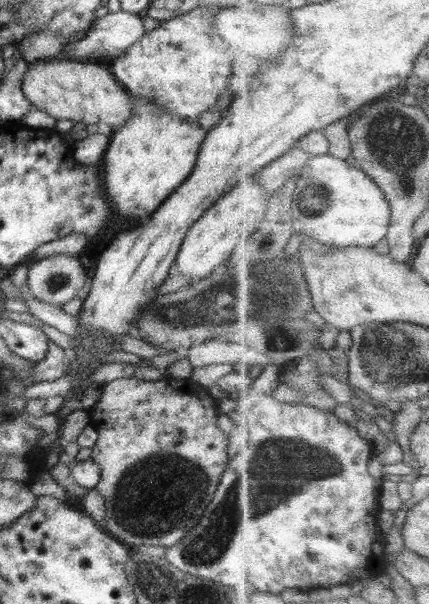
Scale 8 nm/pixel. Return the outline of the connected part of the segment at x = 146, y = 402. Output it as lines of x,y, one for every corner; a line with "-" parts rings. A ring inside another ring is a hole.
166,377
158,381
140,380
138,378
119,378
102,384
101,397
98,402
88,409
89,424
96,428
98,437
92,447
91,458
100,466
100,481
96,489
104,497
106,507
106,525
104,529
117,540
129,543
130,545
162,545
165,548
178,544
183,537
200,521
204,510
208,507
218,489
218,481
222,472
226,469
228,460
232,454
233,447
237,443
236,432
230,432
218,424
218,413
224,407
225,401
218,394
213,393
195,382
191,378
177,379

